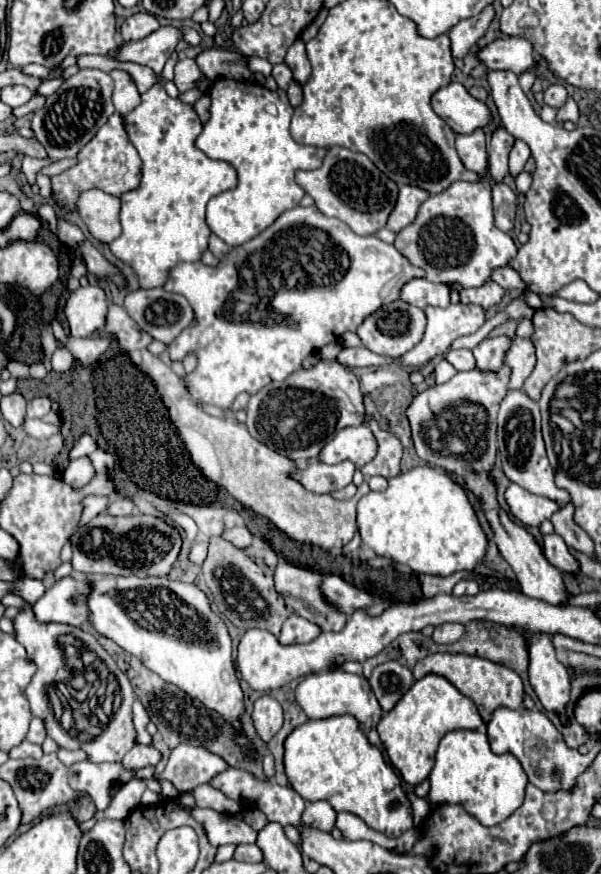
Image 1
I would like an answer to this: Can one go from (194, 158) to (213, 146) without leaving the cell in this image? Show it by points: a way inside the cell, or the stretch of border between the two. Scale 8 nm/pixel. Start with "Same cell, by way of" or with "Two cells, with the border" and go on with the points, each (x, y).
Two cells, with the border (203, 124), (202, 133), (200, 133), (195, 142), (196, 147), (203, 151), (210, 159), (230, 163), (238, 172), (238, 178)

